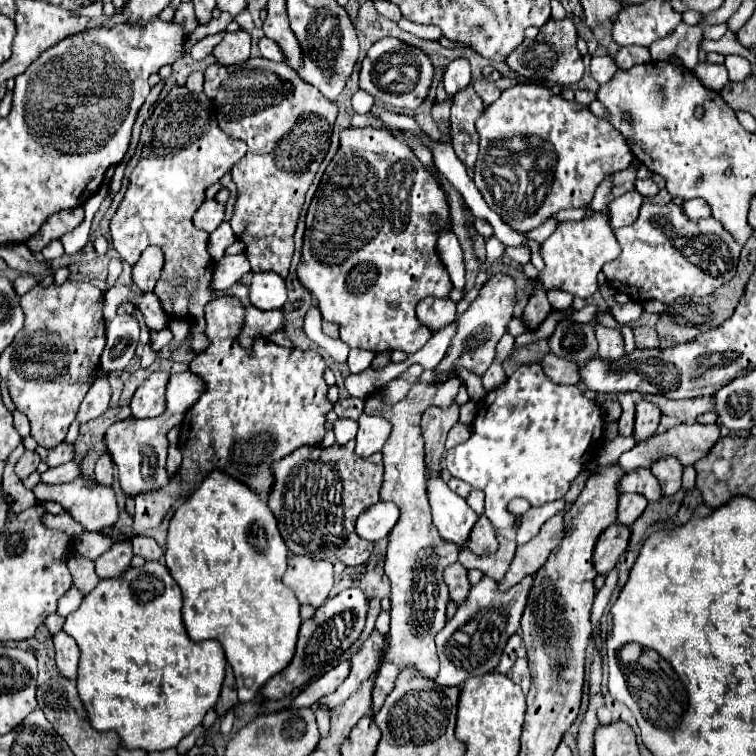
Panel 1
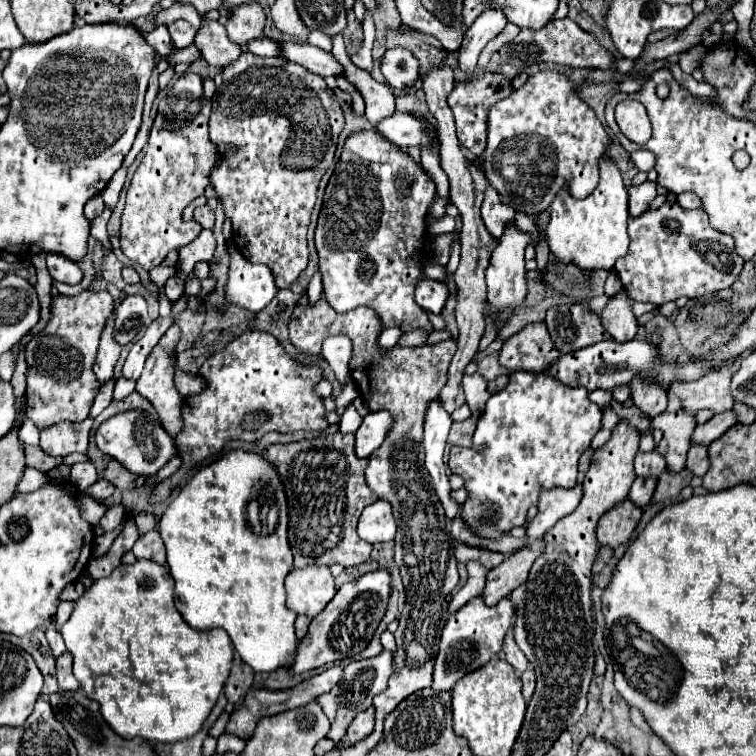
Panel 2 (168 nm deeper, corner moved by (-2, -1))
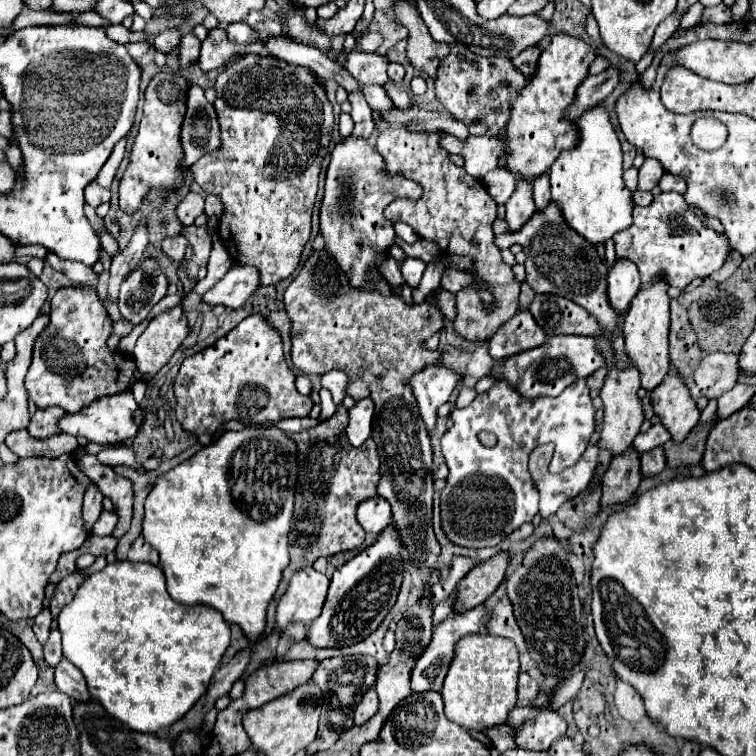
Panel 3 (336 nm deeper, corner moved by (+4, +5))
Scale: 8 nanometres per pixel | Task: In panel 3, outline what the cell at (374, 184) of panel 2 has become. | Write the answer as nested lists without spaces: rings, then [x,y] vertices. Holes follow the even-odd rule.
[[[350,135],[336,143],[326,171],[320,233],[324,237],[326,251],[344,275],[348,275],[350,287],[364,291],[372,291],[372,287],[376,287],[370,277],[372,271],[378,271],[378,255],[388,253],[388,249],[396,243],[392,223],[384,217],[384,209],[398,197],[416,201],[420,195],[422,187],[416,181],[408,181],[402,175],[388,175],[384,159],[368,139]]]

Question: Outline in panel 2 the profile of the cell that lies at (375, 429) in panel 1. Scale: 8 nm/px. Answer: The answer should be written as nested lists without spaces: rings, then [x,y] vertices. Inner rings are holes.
[[[370,411],[356,431],[356,455],[370,457],[386,439],[392,417],[386,411]]]

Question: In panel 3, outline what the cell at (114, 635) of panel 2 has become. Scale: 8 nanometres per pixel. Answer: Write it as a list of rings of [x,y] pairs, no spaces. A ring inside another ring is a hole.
[[[116,561],[106,565],[102,571],[96,571],[92,575],[86,577],[86,581],[80,585],[80,589],[76,591],[72,603],[68,603],[60,615],[58,615],[58,625],[60,625],[60,633],[62,633],[62,647],[64,647],[64,657],[76,665],[88,683],[88,691],[90,695],[100,701],[100,705],[114,717],[120,719],[122,723],[126,723],[128,727],[132,727],[134,731],[140,733],[158,733],[162,727],[170,727],[172,723],[176,723],[178,719],[182,719],[192,707],[194,703],[204,695],[204,691],[208,691],[210,679],[216,671],[216,667],[220,665],[220,659],[224,655],[224,651],[230,645],[230,625],[222,619],[220,613],[216,613],[216,609],[210,607],[184,607],[180,603],[174,603],[172,597],[166,591],[166,579],[164,573],[160,571],[158,565],[152,563],[132,563],[132,561]]]

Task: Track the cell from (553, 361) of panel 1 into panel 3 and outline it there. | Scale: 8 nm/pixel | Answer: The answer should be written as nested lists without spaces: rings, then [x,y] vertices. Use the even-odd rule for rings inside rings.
[[[518,311],[490,339],[490,355],[496,361],[508,359],[508,355],[518,355],[520,351],[540,347],[544,339],[546,339],[546,333],[532,319],[532,313]]]

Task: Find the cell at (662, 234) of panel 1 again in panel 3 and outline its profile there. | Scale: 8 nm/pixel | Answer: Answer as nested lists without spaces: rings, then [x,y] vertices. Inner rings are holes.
[[[660,193],[654,197],[654,201],[648,207],[634,207],[634,221],[628,229],[620,231],[614,235],[614,247],[616,247],[616,259],[628,259],[636,263],[640,277],[642,277],[642,287],[650,287],[658,277],[662,277],[670,287],[684,289],[688,287],[694,279],[698,277],[708,277],[710,273],[718,271],[724,261],[728,259],[732,247],[728,243],[728,237],[724,233],[716,233],[714,229],[704,225],[706,215],[700,213],[700,209],[688,205],[682,195],[678,193]]]

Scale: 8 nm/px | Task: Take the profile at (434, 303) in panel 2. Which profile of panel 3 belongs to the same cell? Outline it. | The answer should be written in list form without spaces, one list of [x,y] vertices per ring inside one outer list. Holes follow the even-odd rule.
[[[406,257],[406,261],[402,263],[402,275],[406,279],[406,283],[416,289],[420,285],[420,279],[424,275],[424,269],[426,269],[426,263],[418,261],[418,259],[412,259],[412,257]]]

